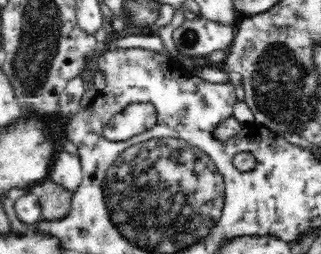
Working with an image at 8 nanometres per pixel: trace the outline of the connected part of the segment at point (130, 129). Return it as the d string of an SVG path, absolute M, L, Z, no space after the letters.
M128 103L104 125L103 134L108 141L127 141L152 129L156 122L157 109L153 103Z

